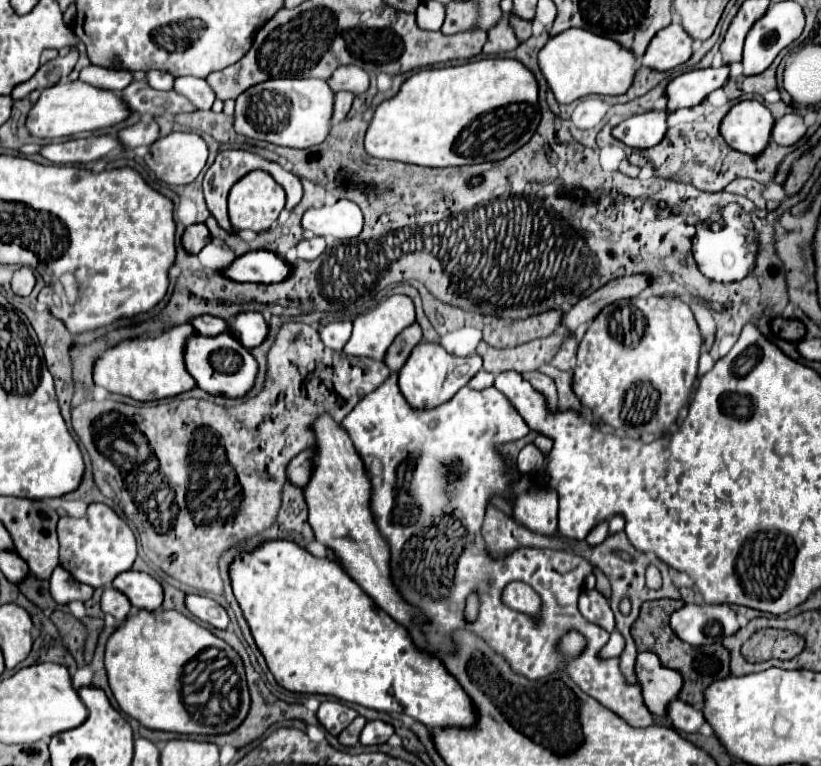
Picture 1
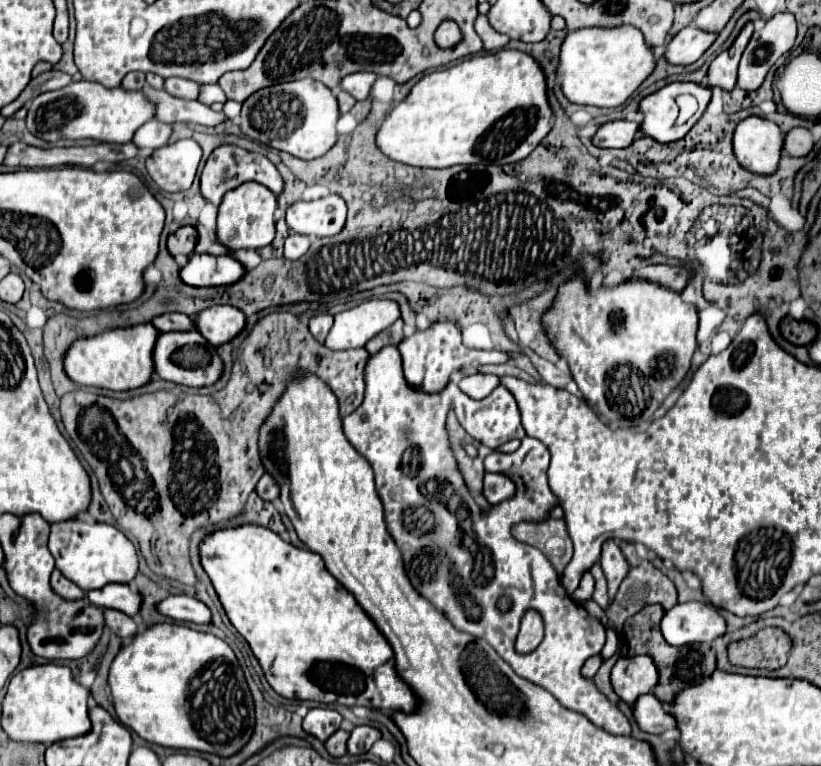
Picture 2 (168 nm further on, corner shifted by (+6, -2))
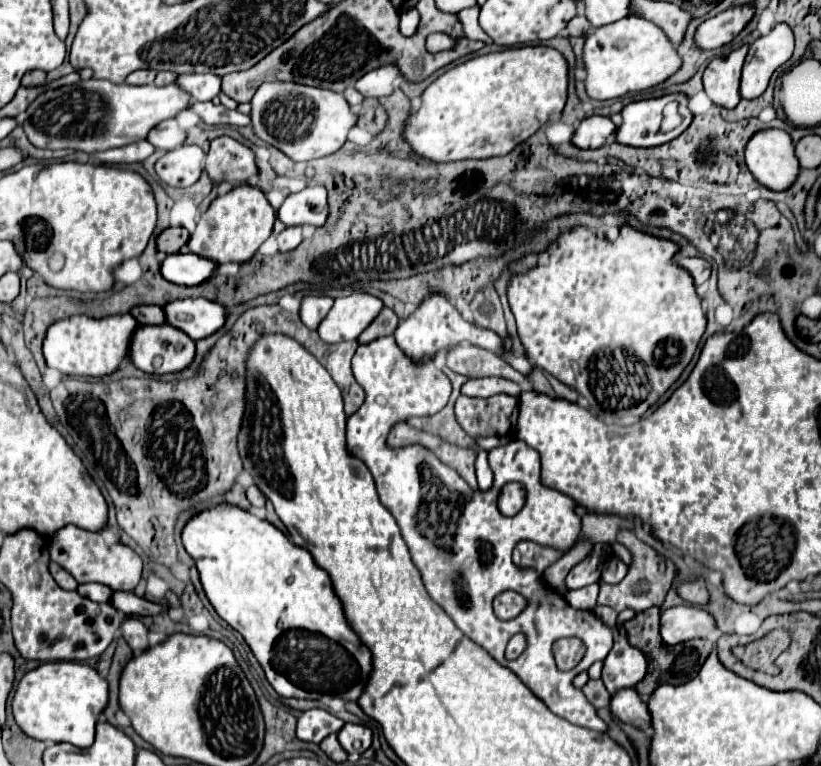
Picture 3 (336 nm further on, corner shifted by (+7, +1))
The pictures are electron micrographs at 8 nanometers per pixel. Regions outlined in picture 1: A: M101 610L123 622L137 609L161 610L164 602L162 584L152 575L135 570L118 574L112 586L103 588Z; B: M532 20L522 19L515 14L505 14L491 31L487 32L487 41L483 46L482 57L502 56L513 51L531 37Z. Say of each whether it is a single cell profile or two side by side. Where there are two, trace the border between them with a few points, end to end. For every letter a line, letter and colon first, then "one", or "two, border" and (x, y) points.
A: two, border (112, 586), (129, 600), (134, 609)
B: two, border (510, 15), (508, 23), (519, 43)

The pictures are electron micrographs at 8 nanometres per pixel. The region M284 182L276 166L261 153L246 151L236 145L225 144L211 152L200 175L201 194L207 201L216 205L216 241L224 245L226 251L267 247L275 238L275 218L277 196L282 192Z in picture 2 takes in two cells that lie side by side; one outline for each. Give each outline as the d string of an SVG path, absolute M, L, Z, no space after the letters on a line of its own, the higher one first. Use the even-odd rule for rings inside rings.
M220 145L211 152L200 175L201 194L207 201L219 207L223 195L250 181L264 185L277 196L282 192L284 186L280 172L266 156L261 155L261 153L246 151L246 149L236 147L236 145Z
M247 182L228 191L217 208L216 241L224 245L226 251L267 247L275 238L275 218L277 195L257 182Z

